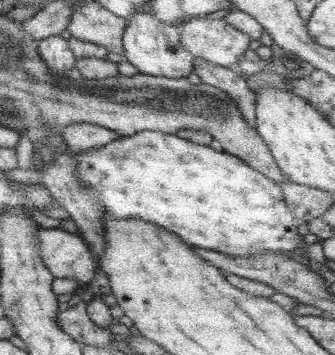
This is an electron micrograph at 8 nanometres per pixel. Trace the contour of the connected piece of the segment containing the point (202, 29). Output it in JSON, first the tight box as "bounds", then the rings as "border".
{"bounds":[179,17,250,67],"border":[[[194,17],[179,27],[184,49],[194,57],[204,58],[219,66],[229,67],[237,63],[249,48],[250,36],[223,19]]]}

